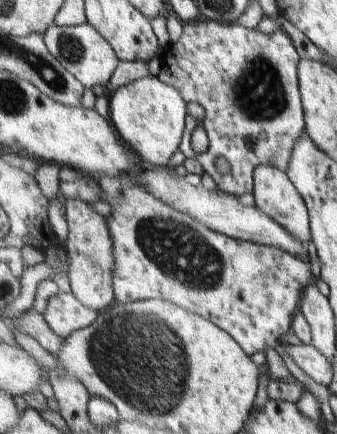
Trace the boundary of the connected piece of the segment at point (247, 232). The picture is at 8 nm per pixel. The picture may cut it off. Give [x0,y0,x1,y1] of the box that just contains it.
[141,167,309,260]

